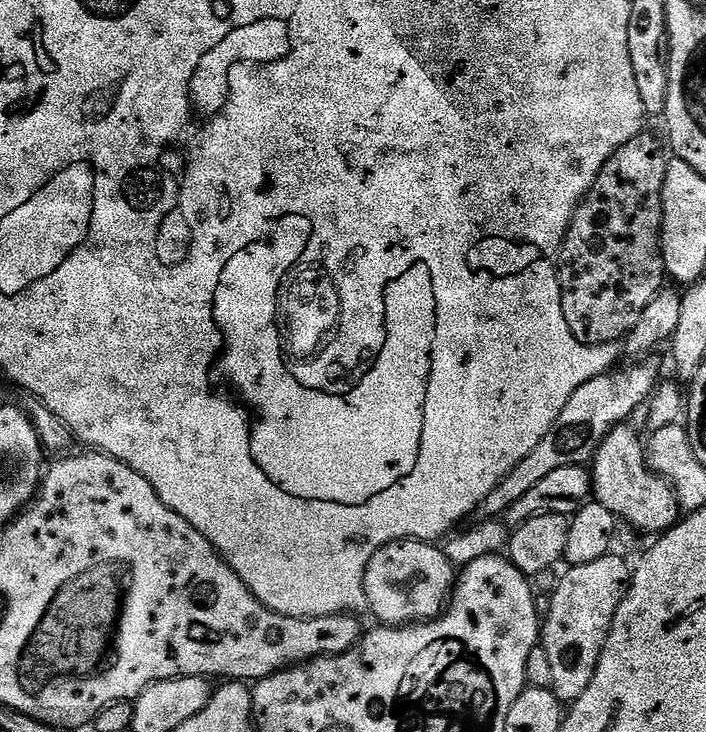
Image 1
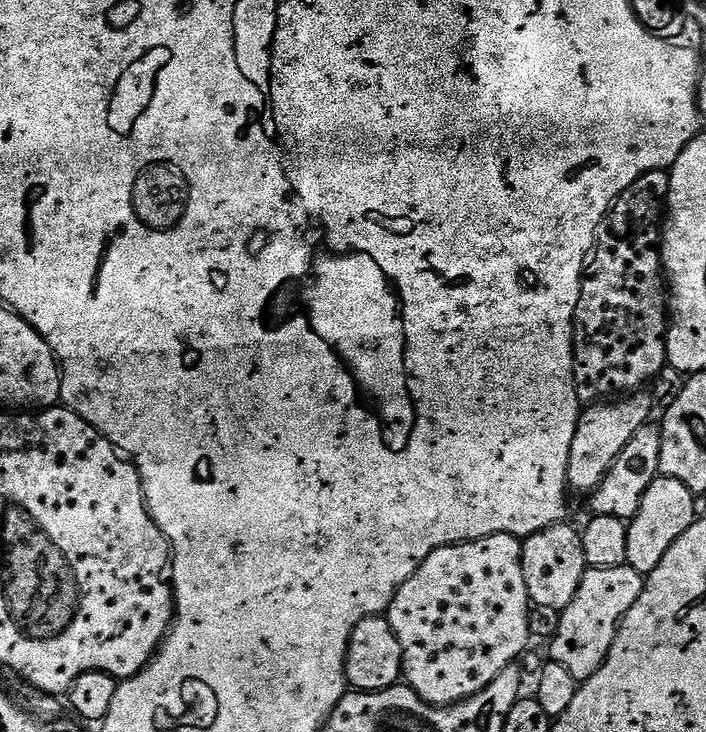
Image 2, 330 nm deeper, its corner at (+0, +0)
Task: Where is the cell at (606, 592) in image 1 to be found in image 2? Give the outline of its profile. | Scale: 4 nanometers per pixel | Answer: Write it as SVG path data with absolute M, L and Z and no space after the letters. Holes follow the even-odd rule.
M628 564L614 566L610 570L588 567L578 586L578 594L574 594L574 602L570 602L570 606L566 606L564 611L559 613L556 637L552 640L551 663L574 674L577 682L590 679L602 666L602 662L606 662L622 618L626 618L630 606L638 602L644 582L642 573Z

